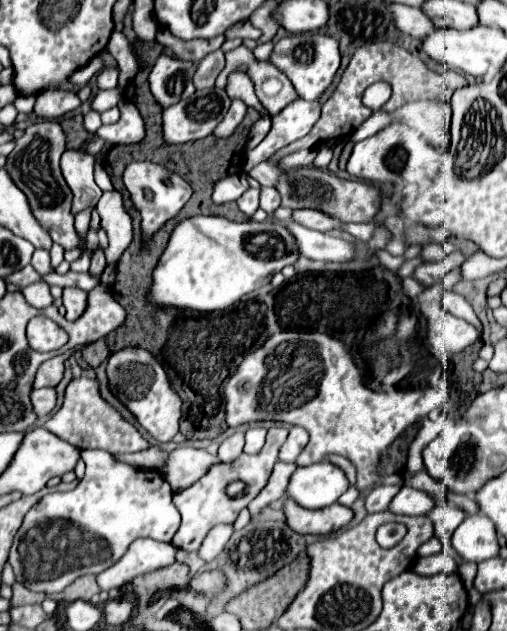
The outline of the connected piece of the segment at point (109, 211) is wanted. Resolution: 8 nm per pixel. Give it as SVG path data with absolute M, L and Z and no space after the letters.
M116 190L104 192L98 206L96 206L96 210L100 214L102 228L108 234L110 246L106 250L106 260L108 260L108 264L112 264L120 258L120 254L132 242L132 218L124 210L122 196Z

